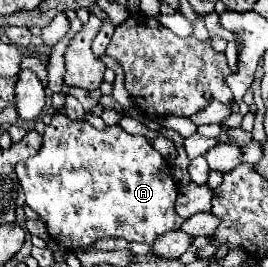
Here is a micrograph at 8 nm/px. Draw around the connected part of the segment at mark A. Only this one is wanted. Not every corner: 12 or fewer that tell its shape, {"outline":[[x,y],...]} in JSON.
{"outline":[[56,113],[18,163],[70,251],[184,223],[148,137]]}

